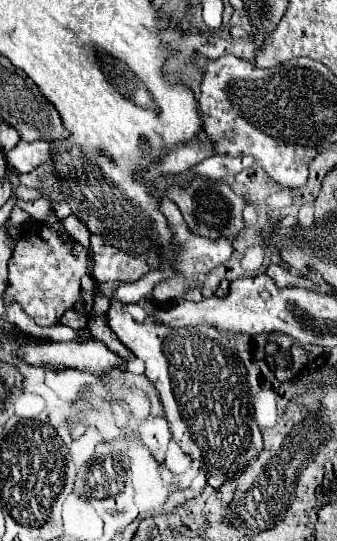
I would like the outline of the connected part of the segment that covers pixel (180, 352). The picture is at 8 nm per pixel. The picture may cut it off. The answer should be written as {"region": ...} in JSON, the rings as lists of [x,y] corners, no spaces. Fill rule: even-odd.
{"region":[[[112,303],[112,305],[110,305],[110,311],[108,311],[108,325],[110,325],[110,329],[118,335],[118,339],[120,339],[138,359],[144,361],[144,365],[146,365],[144,375],[148,377],[148,381],[154,383],[154,387],[156,387],[158,393],[160,393],[160,403],[162,403],[164,413],[166,413],[166,419],[168,419],[168,423],[170,423],[172,439],[180,445],[180,449],[182,449],[192,461],[202,463],[202,469],[204,469],[204,473],[206,473],[208,485],[212,485],[212,487],[218,491],[218,489],[228,481],[226,477],[232,479],[240,469],[244,469],[244,467],[248,465],[248,461],[256,461],[256,459],[260,457],[260,453],[264,451],[264,445],[258,443],[258,437],[254,435],[256,431],[252,429],[252,425],[254,425],[254,407],[252,407],[252,399],[250,399],[252,395],[250,395],[250,385],[248,385],[248,371],[246,371],[244,363],[238,359],[238,355],[234,353],[234,349],[230,347],[230,341],[226,339],[226,335],[222,335],[220,331],[216,331],[214,327],[208,327],[208,325],[184,327],[184,329],[174,329],[174,327],[168,327],[168,325],[160,325],[160,323],[154,321],[154,317],[152,317],[146,309],[142,309],[142,305],[120,305],[120,303]],[[238,411],[252,411],[252,413],[250,413],[252,419],[250,419],[250,415],[248,415],[248,419],[238,419]]]}

